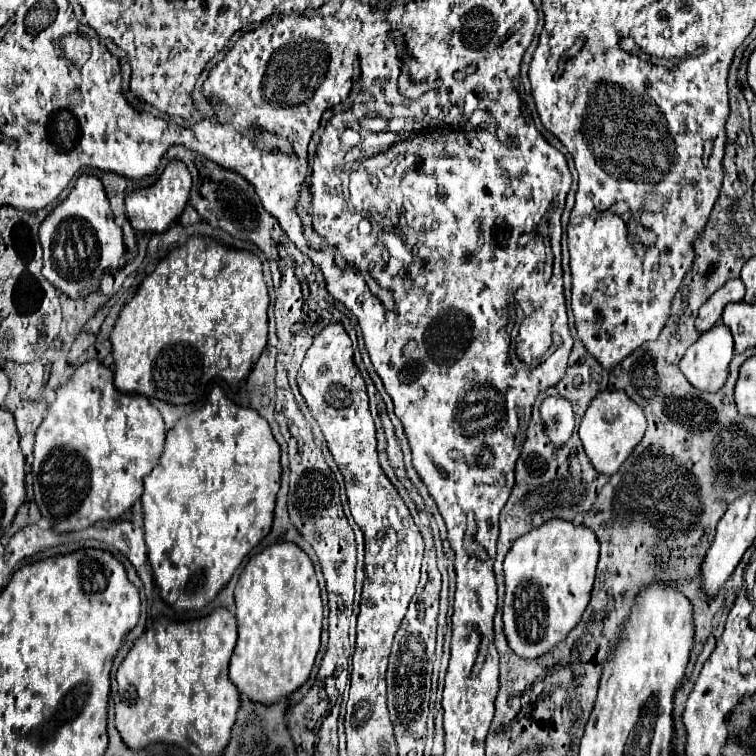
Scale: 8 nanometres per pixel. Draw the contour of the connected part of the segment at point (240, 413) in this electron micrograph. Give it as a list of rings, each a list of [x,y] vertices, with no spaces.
[[[215,386],[211,390],[211,396],[203,408],[199,408],[191,414],[185,414],[183,418],[179,418],[179,422],[171,430],[167,430],[165,450],[163,450],[159,462],[155,464],[155,468],[151,470],[151,474],[145,476],[145,492],[141,496],[141,504],[143,504],[143,518],[145,518],[143,530],[145,530],[145,542],[147,542],[147,556],[149,556],[149,564],[153,568],[153,578],[155,578],[155,584],[159,588],[159,596],[167,604],[171,604],[177,612],[197,610],[197,608],[203,608],[207,602],[211,602],[217,596],[217,592],[227,586],[233,572],[239,568],[239,564],[251,552],[251,548],[255,544],[259,544],[259,540],[263,536],[269,534],[269,528],[273,522],[275,496],[277,496],[279,486],[281,486],[281,462],[279,460],[281,460],[281,450],[271,434],[269,422],[257,410],[243,408],[243,406],[235,404],[233,400],[229,400],[219,386]]]

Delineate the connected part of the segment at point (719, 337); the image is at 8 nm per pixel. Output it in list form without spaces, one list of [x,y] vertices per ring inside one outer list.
[[[717,324],[703,332],[699,340],[689,346],[679,362],[679,368],[697,390],[717,392],[727,380],[733,354],[731,332],[725,324]]]

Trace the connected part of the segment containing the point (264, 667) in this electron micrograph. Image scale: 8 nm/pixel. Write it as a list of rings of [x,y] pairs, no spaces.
[[[275,542],[255,554],[235,588],[239,640],[231,656],[229,678],[253,702],[273,704],[293,694],[311,674],[319,652],[323,604],[311,558],[293,542]]]

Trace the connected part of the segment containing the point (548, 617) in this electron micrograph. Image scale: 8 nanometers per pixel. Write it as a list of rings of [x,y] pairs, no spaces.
[[[559,518],[545,522],[543,526],[531,530],[527,536],[517,538],[517,542],[513,542],[503,564],[505,570],[503,624],[509,648],[517,656],[525,660],[537,658],[547,650],[551,650],[557,642],[561,642],[571,632],[571,628],[577,626],[589,604],[597,562],[599,562],[599,540],[595,538],[595,532],[583,524],[563,522]]]

